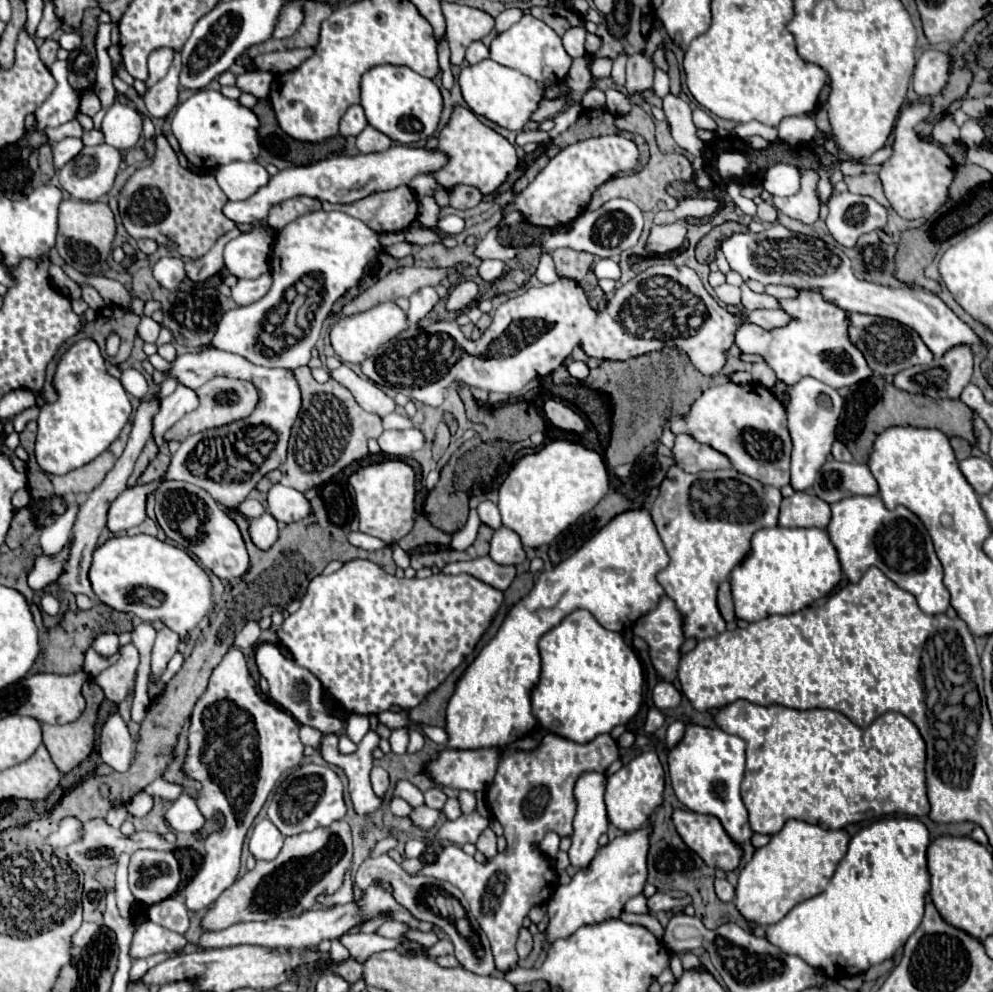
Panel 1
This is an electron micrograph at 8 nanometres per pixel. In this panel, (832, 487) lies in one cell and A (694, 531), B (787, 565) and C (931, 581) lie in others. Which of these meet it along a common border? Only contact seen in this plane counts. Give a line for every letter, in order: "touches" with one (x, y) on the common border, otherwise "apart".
A: apart
B: apart
C: touches (853, 494)

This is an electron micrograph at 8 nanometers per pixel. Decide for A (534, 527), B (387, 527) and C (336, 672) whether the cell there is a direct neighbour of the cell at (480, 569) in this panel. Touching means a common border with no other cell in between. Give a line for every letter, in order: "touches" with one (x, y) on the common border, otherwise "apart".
A: apart
B: apart
C: touches (475, 577)

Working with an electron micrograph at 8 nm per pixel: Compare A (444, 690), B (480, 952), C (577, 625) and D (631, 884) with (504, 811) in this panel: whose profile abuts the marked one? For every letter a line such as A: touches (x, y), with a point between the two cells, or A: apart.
A: apart
B: touches (469, 911)
C: touches (575, 740)
D: touches (552, 895)

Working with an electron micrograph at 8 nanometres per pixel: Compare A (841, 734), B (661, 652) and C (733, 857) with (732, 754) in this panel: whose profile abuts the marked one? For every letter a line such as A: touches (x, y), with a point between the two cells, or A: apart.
A: touches (743, 774)
B: apart
C: touches (720, 824)

